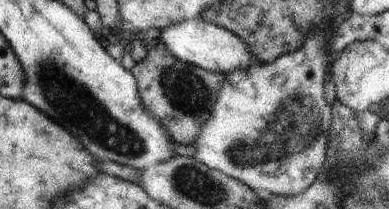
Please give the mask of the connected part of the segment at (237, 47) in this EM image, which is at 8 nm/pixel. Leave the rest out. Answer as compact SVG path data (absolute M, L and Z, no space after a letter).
M201 16L162 29L160 40L177 59L226 76L235 70L260 64L252 57L249 46L238 35L224 27L206 22Z

